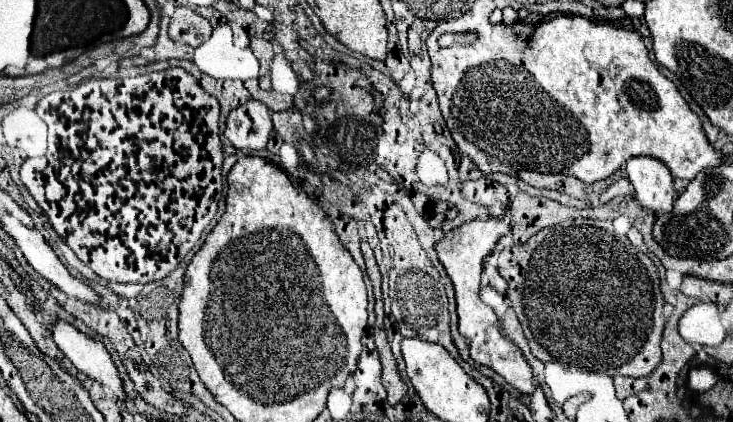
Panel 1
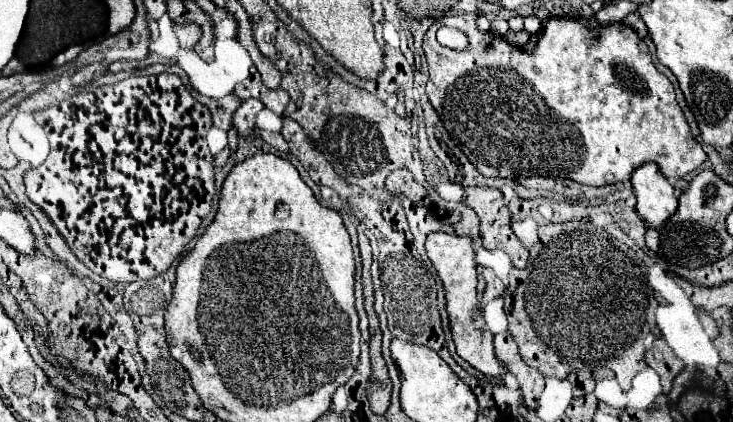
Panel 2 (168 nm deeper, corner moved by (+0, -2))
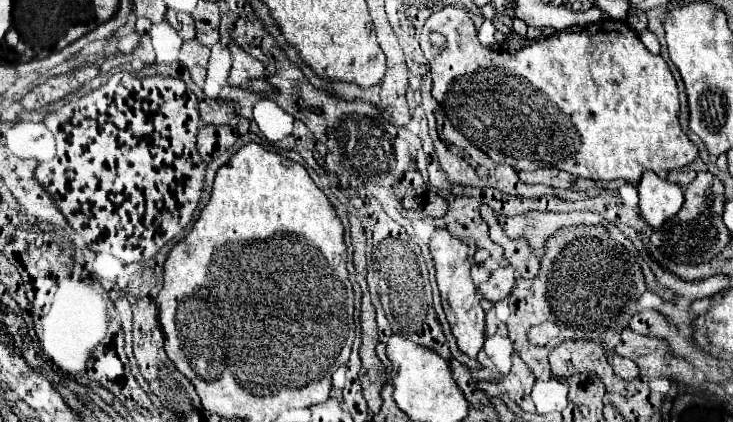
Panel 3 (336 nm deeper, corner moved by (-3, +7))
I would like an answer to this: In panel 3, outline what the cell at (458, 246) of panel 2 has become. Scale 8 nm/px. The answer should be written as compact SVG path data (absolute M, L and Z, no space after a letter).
M436 229L428 245L430 245L430 255L436 267L436 283L440 289L442 307L450 323L450 329L456 337L458 349L466 353L468 357L476 357L484 345L484 311L480 307L480 299L476 297L476 287L470 277L472 263L468 259L468 247L464 241L456 239L446 229Z

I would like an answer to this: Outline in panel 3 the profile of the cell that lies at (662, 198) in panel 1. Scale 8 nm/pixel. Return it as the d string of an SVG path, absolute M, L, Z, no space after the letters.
M646 171L642 175L638 185L638 195L640 195L638 203L640 215L652 229L660 229L662 223L674 217L684 203L682 189L670 183L668 179L658 177L652 171Z

